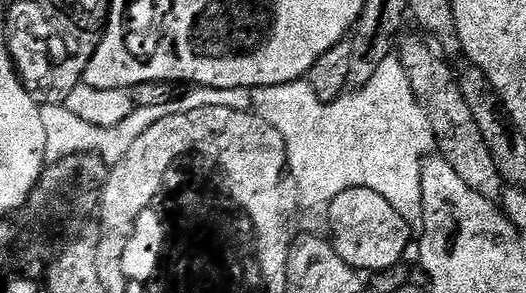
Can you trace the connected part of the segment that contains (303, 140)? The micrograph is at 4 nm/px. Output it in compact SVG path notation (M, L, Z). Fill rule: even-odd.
M392 54L376 66L372 83L355 87L332 103L324 104L312 90L309 79L293 80L287 84L264 86L252 91L253 111L261 120L280 130L284 138L286 162L290 176L296 182L298 198L303 209L329 205L336 194L344 194L349 188L376 190L404 218L411 233L421 233L422 217L422 162L435 151L434 135L430 133L428 118L412 94L408 74L397 55Z

